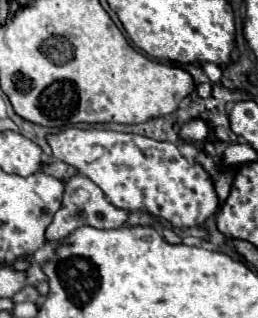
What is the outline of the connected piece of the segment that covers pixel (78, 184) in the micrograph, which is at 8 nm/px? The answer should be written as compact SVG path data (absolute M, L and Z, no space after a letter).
M74 175L70 181L66 181L62 209L54 215L54 221L46 229L46 239L48 241L62 241L68 233L72 233L74 229L84 227L84 225L90 225L96 229L114 229L114 227L124 225L126 215L128 213L124 209L116 209L112 203L108 203L104 193L100 191L100 187L94 185L92 181L88 181L88 177Z

